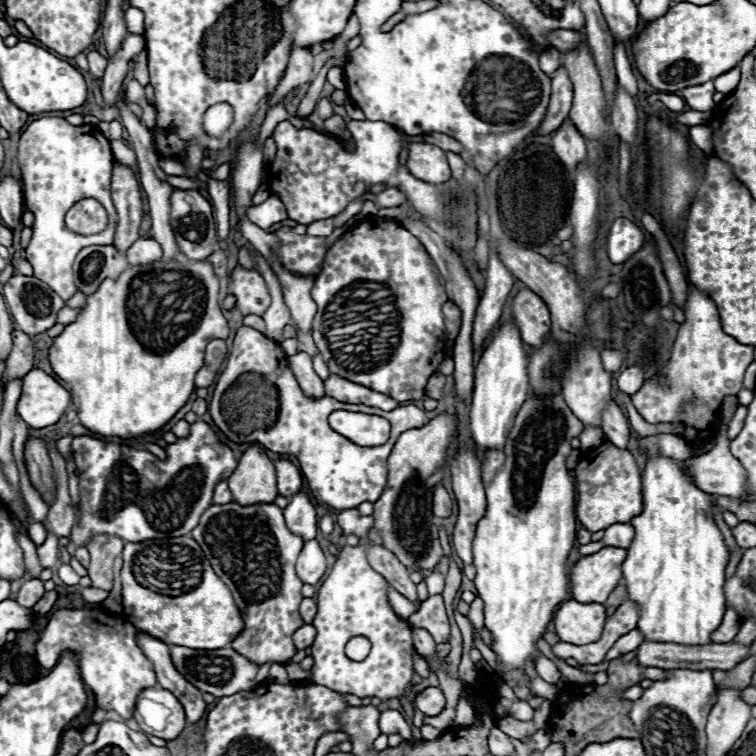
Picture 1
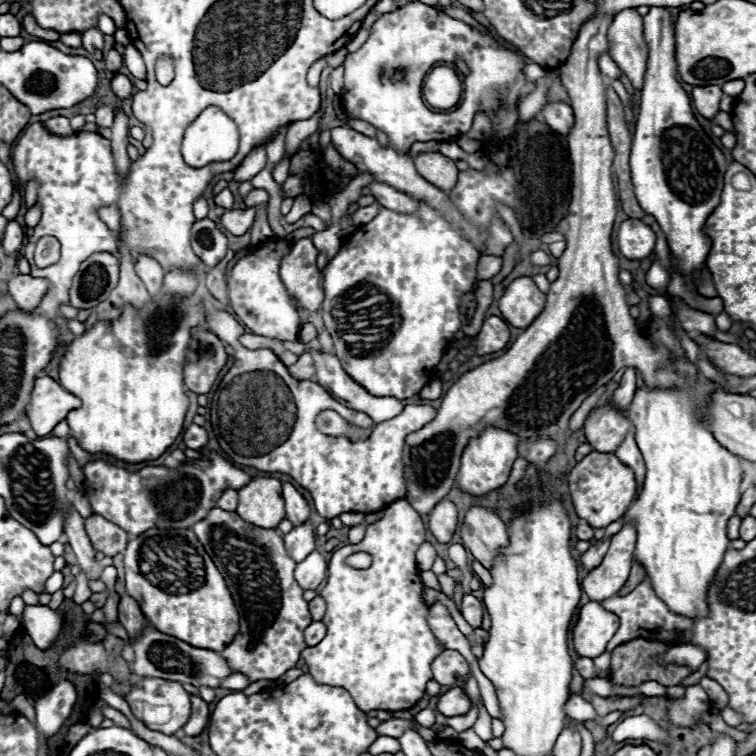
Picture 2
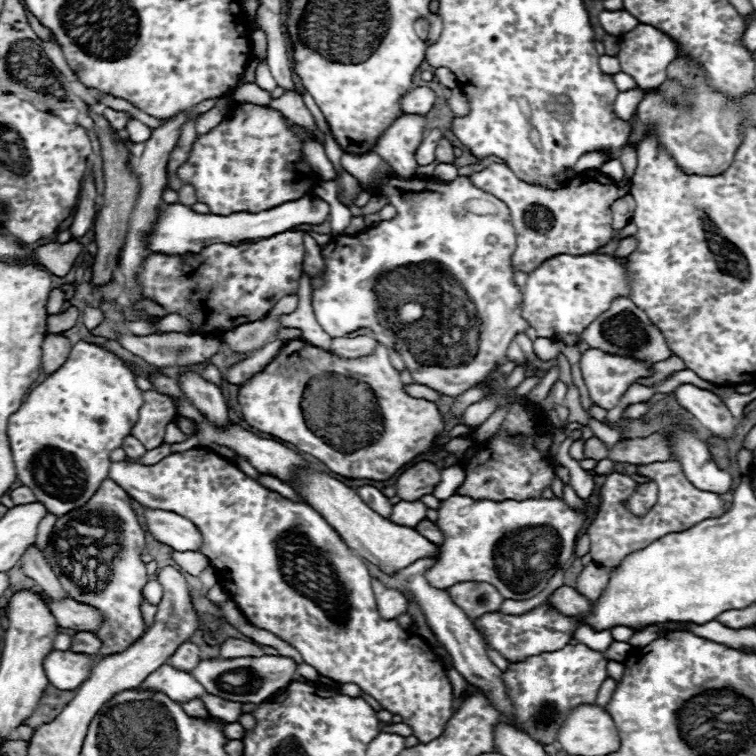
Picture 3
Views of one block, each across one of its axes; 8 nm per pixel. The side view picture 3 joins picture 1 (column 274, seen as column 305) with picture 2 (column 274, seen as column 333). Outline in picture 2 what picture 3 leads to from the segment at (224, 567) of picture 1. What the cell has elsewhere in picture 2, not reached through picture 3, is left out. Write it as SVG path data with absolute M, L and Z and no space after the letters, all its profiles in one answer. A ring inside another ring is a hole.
M212 508L208 516L192 526L194 534L214 560L216 568L224 576L236 608L240 612L240 632L236 638L222 650L222 656L228 660L228 666L234 672L242 672L250 676L250 682L256 680L276 680L280 678L286 670L294 668L300 652L306 648L304 644L304 628L312 624L310 612L308 612L308 602L302 598L302 588L294 580L294 568L296 562L290 558L290 554L284 548L282 534L276 528L258 528L254 524L244 522L236 512L226 512L222 508Z

